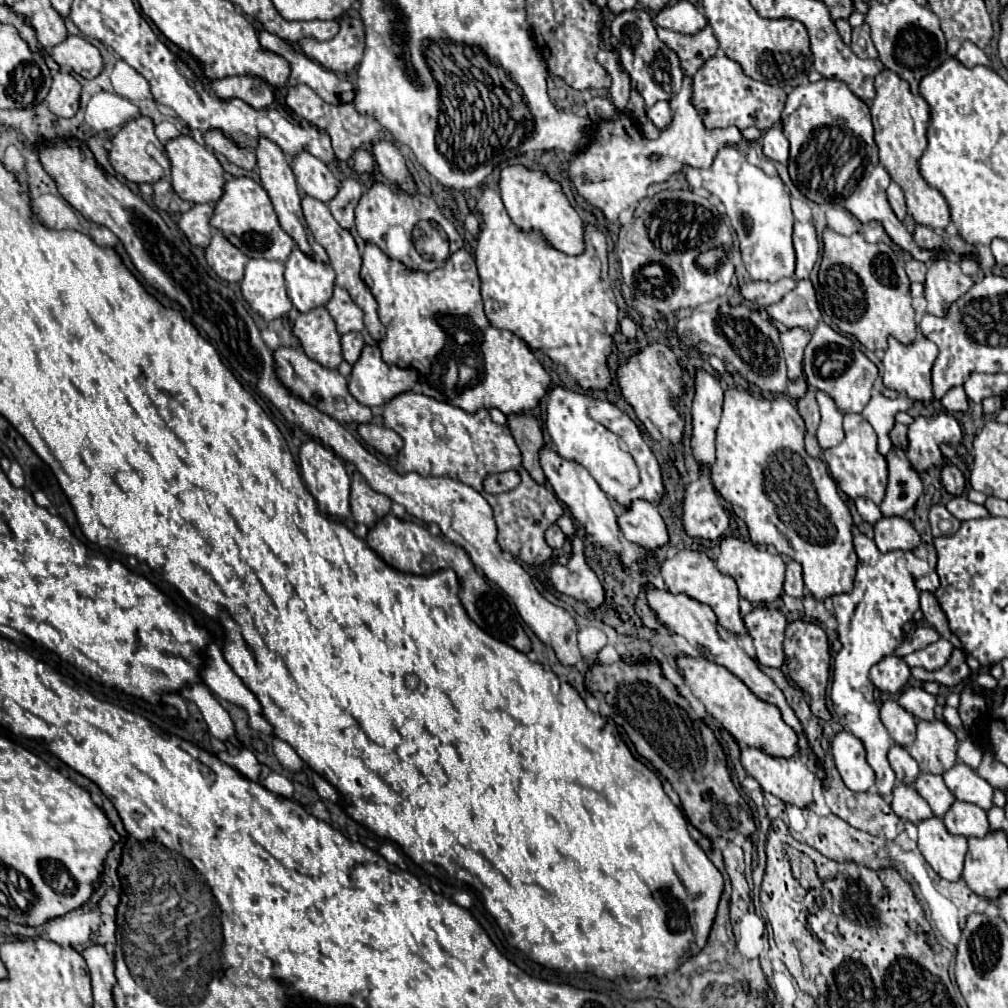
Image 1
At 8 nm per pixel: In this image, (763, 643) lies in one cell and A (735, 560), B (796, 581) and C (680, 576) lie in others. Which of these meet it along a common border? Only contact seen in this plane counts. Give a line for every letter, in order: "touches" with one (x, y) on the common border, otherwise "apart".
A: touches (761, 604)
B: apart
C: touches (744, 624)

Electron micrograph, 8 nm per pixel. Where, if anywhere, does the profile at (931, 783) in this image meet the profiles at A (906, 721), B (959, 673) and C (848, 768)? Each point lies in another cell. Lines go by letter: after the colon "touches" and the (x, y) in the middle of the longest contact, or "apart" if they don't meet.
A: apart
B: apart
C: apart

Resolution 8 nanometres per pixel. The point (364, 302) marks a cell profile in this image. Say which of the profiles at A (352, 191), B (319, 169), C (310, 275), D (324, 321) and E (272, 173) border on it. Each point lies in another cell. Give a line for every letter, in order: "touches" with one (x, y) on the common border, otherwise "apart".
A: touches (336, 220)
B: touches (315, 199)
C: touches (334, 272)
D: apart
E: touches (305, 221)

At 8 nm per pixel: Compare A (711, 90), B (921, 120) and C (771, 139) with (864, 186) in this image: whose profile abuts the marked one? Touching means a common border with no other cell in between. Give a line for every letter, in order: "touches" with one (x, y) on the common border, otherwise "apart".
A: touches (782, 109)
B: touches (877, 147)
C: touches (786, 140)

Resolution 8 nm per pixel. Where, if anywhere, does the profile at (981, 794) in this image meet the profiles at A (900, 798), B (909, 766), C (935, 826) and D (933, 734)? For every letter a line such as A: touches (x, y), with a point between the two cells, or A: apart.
A: apart
B: apart
C: apart
D: touches (951, 767)

